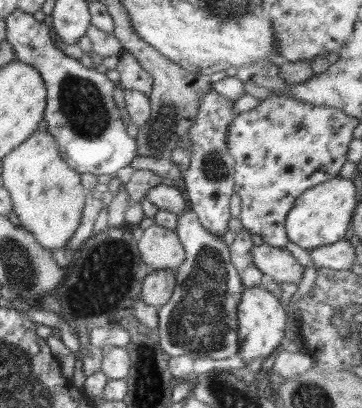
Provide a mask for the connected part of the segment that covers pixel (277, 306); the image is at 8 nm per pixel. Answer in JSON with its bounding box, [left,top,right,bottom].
[236,286,287,367]

